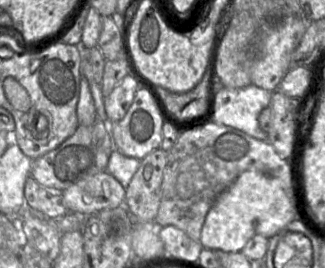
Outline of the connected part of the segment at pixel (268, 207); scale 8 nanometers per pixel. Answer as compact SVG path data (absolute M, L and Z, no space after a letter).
M245 171L216 198L205 217L199 241L210 250L239 252L253 236L259 234L270 239L295 218L292 198L278 178L259 171Z

